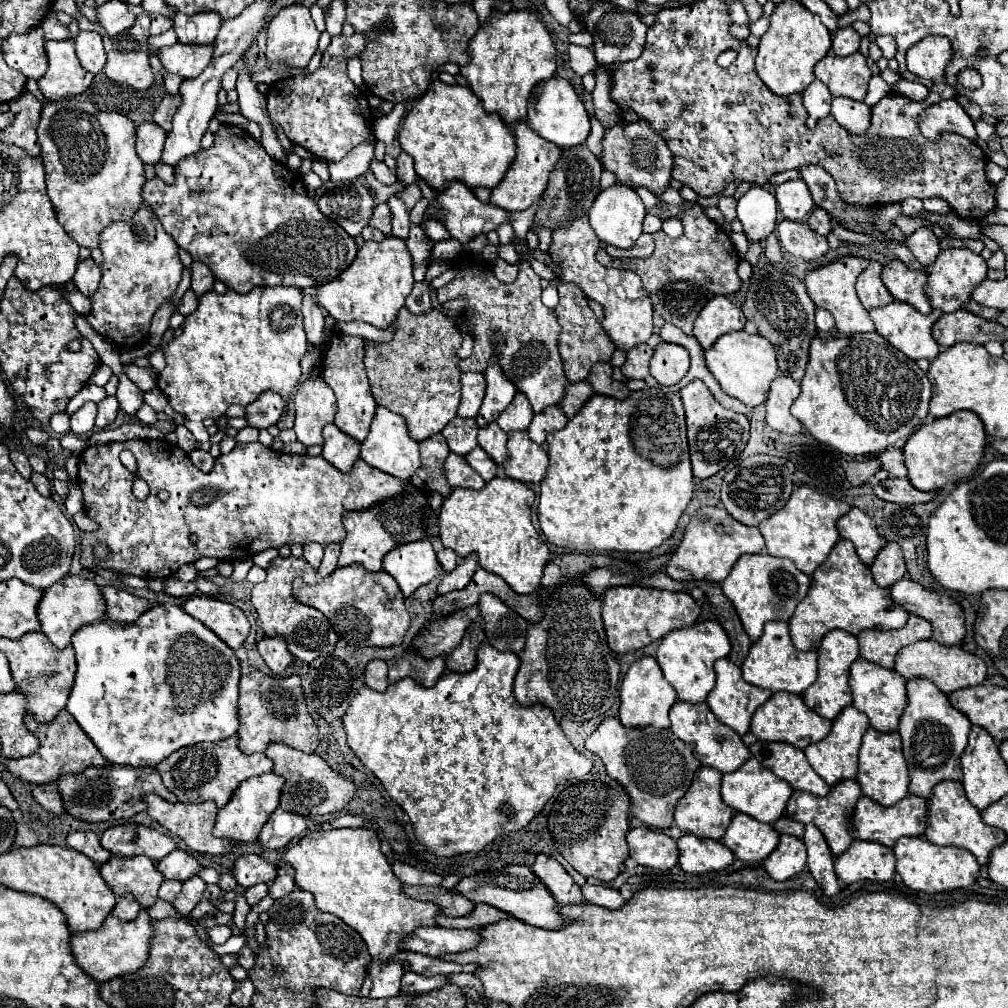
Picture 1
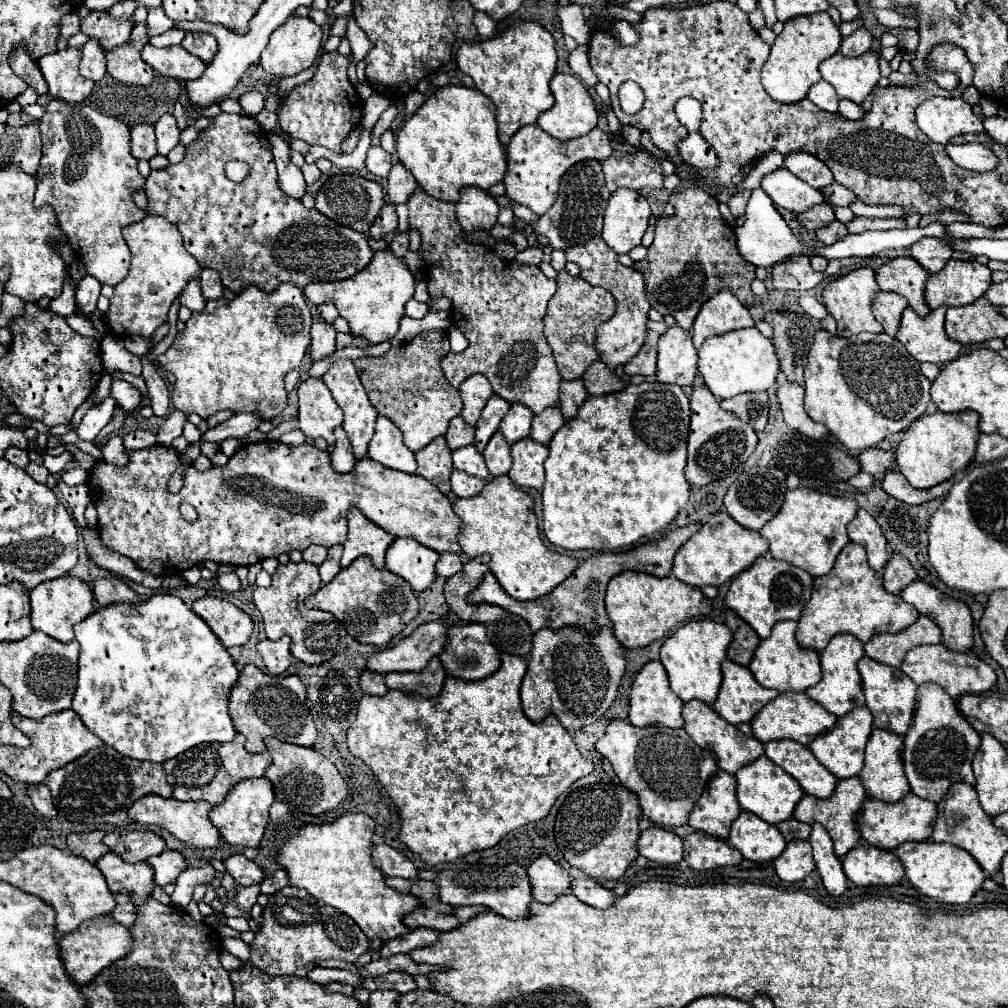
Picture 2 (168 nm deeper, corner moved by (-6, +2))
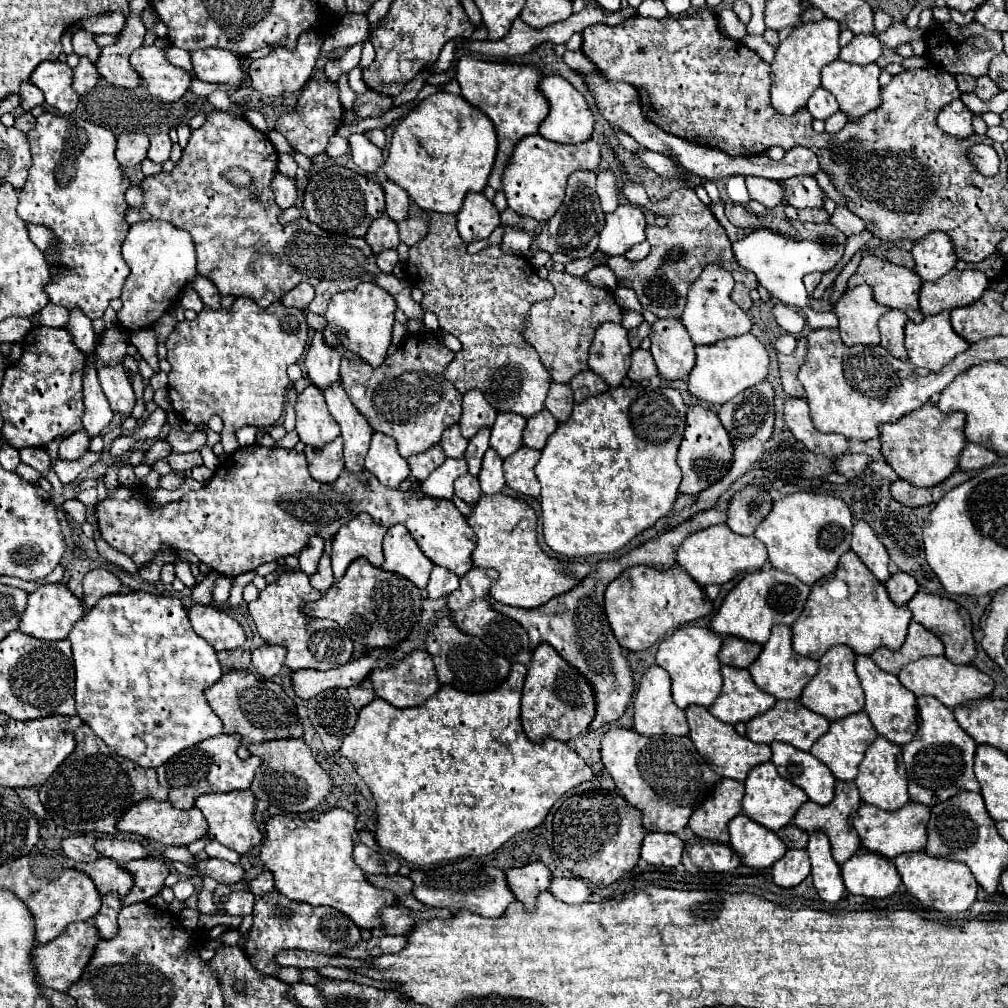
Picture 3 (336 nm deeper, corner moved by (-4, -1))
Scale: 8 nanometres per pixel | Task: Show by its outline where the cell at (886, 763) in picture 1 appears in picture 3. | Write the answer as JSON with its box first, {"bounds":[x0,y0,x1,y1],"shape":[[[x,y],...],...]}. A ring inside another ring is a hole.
{"bounds":[855,736,909,810],"shape":[[[879,736],[867,748],[865,758],[859,766],[855,784],[859,788],[863,802],[867,802],[867,804],[873,804],[883,810],[899,810],[901,806],[905,806],[909,802],[909,796],[907,796],[907,774],[905,774],[905,766],[901,760],[901,748],[893,742],[889,742],[887,738]]]}

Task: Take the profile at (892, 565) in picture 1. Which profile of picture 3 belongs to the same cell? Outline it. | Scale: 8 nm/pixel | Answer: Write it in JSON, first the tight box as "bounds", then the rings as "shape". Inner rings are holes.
{"bounds":[885,572,919,606],"shape":[[[899,572],[895,576],[891,576],[887,582],[885,582],[885,588],[891,596],[891,600],[899,606],[905,606],[919,590],[919,584],[915,582],[913,576],[905,574],[905,572]]]}

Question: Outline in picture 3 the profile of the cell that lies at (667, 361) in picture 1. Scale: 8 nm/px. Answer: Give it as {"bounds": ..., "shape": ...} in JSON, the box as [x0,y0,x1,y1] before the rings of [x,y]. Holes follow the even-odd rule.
{"bounds":[649,318,695,380],"shape":[[[657,318],[649,334],[651,354],[661,378],[687,380],[695,366],[695,344],[679,318]]]}

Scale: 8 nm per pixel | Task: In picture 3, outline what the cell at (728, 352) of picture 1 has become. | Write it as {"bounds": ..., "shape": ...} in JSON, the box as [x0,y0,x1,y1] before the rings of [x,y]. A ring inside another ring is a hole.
{"bounds":[687,332,769,406],"shape":[[[749,332],[737,338],[719,340],[709,346],[697,346],[697,360],[693,370],[689,372],[687,390],[691,396],[707,404],[721,406],[727,400],[735,398],[739,392],[743,392],[745,388],[765,380],[767,372],[769,372],[769,354],[765,346]]]}

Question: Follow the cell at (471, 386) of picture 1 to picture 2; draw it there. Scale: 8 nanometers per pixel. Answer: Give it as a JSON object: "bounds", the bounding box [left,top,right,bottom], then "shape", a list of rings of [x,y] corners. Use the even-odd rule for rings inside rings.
{"bounds":[459,375,493,425],"shape":[[[471,375],[469,379],[465,379],[459,387],[461,397],[463,397],[463,411],[461,417],[469,423],[475,425],[485,403],[489,401],[489,397],[493,395],[493,389],[489,385],[489,381],[485,379],[485,375]]]}

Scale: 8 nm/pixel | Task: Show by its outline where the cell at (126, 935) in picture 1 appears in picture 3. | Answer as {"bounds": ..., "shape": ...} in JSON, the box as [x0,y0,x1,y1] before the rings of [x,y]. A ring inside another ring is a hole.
{"bounds":[31,922,99,992],"shape":[[[73,922],[69,924],[53,942],[35,946],[31,952],[31,964],[35,968],[37,982],[45,988],[53,988],[59,992],[67,992],[71,984],[75,984],[81,976],[81,970],[85,970],[87,962],[93,956],[95,944],[99,942],[99,936],[95,932],[95,926],[89,922]]]}

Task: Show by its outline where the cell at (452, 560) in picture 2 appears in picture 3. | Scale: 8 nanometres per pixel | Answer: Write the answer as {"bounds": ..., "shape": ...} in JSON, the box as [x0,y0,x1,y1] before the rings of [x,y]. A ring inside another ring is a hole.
{"bounds":[427,566,459,598],"shape":[[[435,566],[427,584],[427,596],[429,598],[445,598],[449,596],[453,590],[459,588],[459,576],[453,574],[447,568]]]}

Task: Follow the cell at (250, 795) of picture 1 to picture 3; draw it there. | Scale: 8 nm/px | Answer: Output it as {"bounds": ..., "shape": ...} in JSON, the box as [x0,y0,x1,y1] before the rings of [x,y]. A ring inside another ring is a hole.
{"bounds":[195,790,261,854],"shape":[[[235,790],[227,794],[203,794],[195,800],[195,806],[203,812],[209,828],[207,836],[211,840],[221,842],[223,846],[235,850],[237,854],[247,854],[255,844],[261,842],[261,832],[255,826],[253,814],[255,814],[255,796],[251,790]]]}

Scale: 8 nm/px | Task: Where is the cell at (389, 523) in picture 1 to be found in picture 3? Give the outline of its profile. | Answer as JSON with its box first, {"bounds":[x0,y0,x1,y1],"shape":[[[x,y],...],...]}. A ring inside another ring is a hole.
{"bounds":[331,514,387,580],"shape":[[[359,514],[341,526],[331,542],[331,564],[335,580],[341,580],[347,566],[357,558],[367,558],[373,566],[381,566],[385,532],[387,528],[375,524],[369,514]]]}

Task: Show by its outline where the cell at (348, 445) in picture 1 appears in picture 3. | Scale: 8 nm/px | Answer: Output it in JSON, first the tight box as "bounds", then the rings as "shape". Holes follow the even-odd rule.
{"bounds":[305,436,343,484],"shape":[[[337,436],[333,442],[323,446],[319,452],[305,448],[305,456],[309,462],[309,472],[313,480],[331,484],[343,472],[343,438]]]}

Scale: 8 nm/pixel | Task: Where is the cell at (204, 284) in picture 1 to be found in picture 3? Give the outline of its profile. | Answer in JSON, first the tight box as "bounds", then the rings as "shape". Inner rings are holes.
{"bounds":[189,274,221,310],"shape":[[[197,274],[197,278],[193,278],[193,282],[189,282],[189,286],[199,294],[199,298],[203,300],[205,306],[209,306],[213,310],[221,308],[221,296],[219,296],[215,284],[209,278]]]}

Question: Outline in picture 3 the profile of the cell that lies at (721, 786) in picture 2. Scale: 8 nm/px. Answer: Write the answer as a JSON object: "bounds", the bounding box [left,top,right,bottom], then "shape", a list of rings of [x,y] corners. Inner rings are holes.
{"bounds":[689,780,745,844],"shape":[[[721,780],[709,800],[703,802],[699,810],[693,812],[689,828],[707,840],[717,840],[721,844],[729,842],[727,824],[741,812],[741,798],[745,794],[745,784],[737,780]]]}

